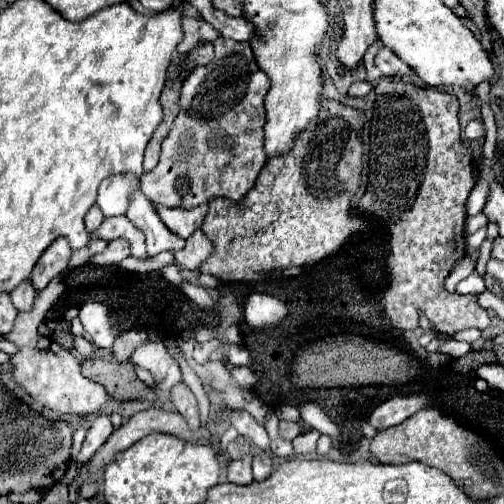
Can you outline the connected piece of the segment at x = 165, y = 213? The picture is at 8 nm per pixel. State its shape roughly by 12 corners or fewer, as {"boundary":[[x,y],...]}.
{"boundary":[[206,204],[196,208],[154,206],[160,220],[180,238],[200,228]]}

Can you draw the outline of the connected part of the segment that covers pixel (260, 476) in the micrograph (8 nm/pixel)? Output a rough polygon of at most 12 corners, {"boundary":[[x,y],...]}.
{"boundary":[[268,452],[254,456],[254,480],[262,482],[272,474]]}

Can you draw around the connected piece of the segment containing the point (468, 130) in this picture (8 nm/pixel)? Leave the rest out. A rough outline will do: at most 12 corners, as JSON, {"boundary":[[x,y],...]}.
{"boundary":[[472,120],[464,128],[468,140],[484,140],[486,128],[482,120]]}

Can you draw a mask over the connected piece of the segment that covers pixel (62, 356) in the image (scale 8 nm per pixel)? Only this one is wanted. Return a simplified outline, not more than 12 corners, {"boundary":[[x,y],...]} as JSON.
{"boundary":[[58,276],[18,312],[6,340],[16,384],[36,404],[86,416],[110,396],[80,362],[38,334]]}

